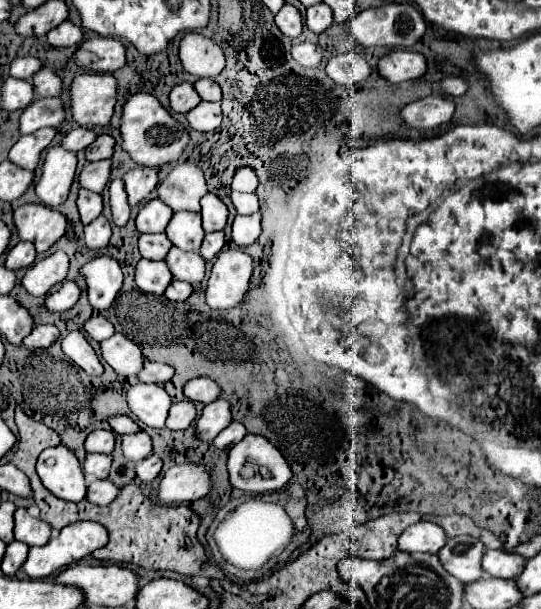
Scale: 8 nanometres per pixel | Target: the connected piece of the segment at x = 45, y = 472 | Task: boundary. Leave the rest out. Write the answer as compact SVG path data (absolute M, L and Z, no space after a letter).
M57 445L45 449L37 461L37 473L43 485L55 497L73 503L85 499L87 487L85 487L83 469L77 457L67 447Z

